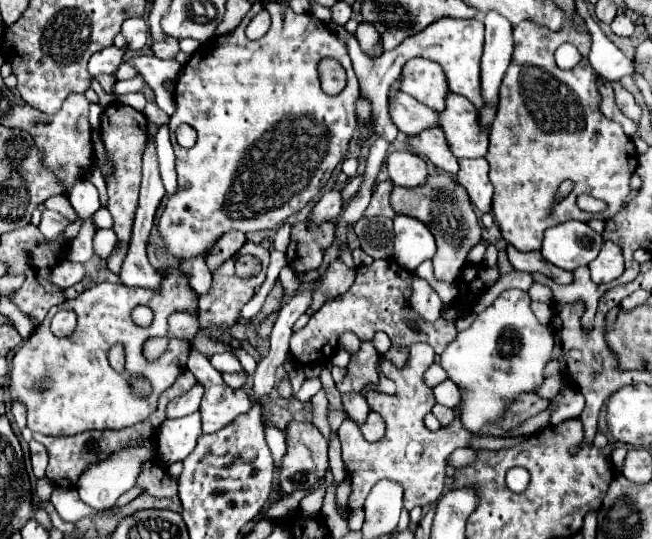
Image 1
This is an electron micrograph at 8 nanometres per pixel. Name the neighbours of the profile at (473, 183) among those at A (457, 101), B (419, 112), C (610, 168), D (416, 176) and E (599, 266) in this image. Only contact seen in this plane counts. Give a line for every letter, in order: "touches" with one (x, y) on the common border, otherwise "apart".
A: touches (471, 158)
B: apart
C: touches (491, 182)
D: apart
E: apart

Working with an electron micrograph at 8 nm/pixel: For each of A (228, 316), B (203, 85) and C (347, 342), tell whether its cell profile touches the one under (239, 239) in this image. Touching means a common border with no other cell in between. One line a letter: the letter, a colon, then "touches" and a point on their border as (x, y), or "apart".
A: touches (229, 257)
B: touches (222, 235)
C: apart

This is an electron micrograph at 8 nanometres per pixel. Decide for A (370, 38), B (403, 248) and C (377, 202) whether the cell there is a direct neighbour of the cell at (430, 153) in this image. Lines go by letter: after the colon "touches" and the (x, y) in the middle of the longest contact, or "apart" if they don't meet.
A: apart
B: apart
C: apart

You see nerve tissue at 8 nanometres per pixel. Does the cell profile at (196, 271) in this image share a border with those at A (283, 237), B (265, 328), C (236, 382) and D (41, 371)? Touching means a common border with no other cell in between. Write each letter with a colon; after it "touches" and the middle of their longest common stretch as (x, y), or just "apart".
A: apart
B: apart
C: apart
D: touches (188, 282)

